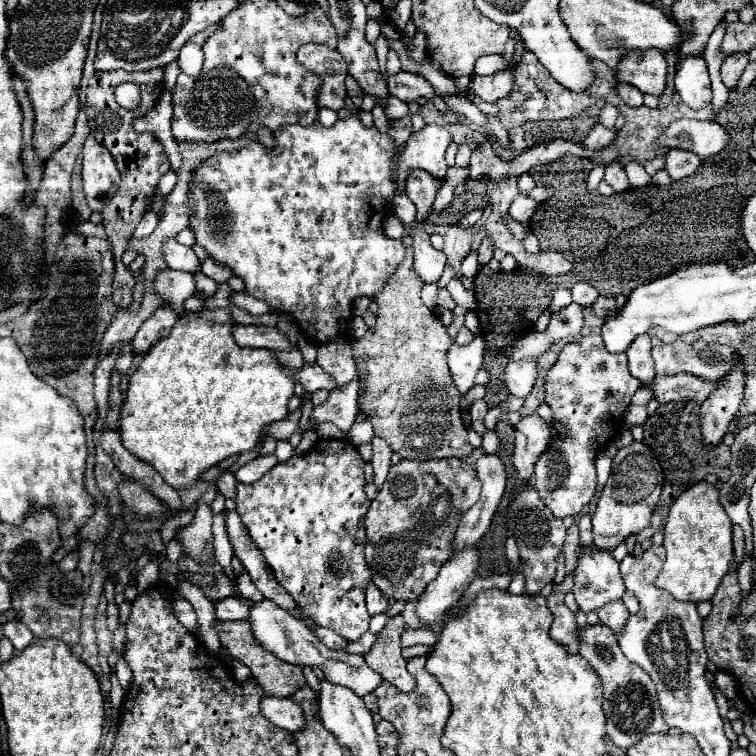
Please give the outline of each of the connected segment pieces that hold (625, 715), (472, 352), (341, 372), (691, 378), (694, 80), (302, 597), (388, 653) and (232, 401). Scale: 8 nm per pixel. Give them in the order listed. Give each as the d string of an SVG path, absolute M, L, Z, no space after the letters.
M601 623L587 625L579 631L579 639L581 639L579 653L603 679L603 697L605 697L603 711L607 717L607 735L611 737L611 741L621 749L627 749L645 735L665 733L669 727L663 721L651 677L621 653L621 647L617 645L613 631Z
M481 335L467 345L457 345L455 341L453 345L449 345L447 361L449 361L453 381L457 389L461 391L461 395L467 393L475 385L475 375L483 365L485 347L485 340Z
M339 337L337 341L329 341L329 345L319 345L317 347L317 365L321 365L337 383L337 387L341 389L341 385L347 385L349 381L353 381L357 377L357 365L353 359L353 351L351 351L351 339Z
M677 373L671 377L657 377L653 391L659 403L669 403L681 399L705 401L705 397L709 397L713 389L715 389L715 381L705 381L689 373Z
M701 55L687 57L677 65L675 91L689 109L699 111L711 105L713 93L711 93L707 63Z
M321 439L321 441L317 443L317 449L311 449L309 453L305 453L305 455L301 455L301 457L293 457L293 459L289 459L289 461L285 461L285 463L277 463L277 465L275 465L269 473L265 473L257 483L251 483L251 485L237 483L237 499L235 499L235 503L237 503L237 513L241 515L241 523L247 527L247 531L249 531L253 543L261 549L261 553L263 553L267 565L273 569L273 575L275 575L277 583L287 589L287 593L295 599L295 603L297 603L299 607L303 607L305 613L311 615L317 625L333 629L335 633L339 633L339 635L345 637L347 641L359 639L359 637L367 631L367 627L369 627L369 613L367 613L367 609L365 609L365 587L367 587L367 583L371 581L371 571L369 571L369 567L367 567L367 563L365 563L365 557L363 557L363 547L365 547L365 541L367 541L367 537L365 537L365 527L363 527L363 517L365 517L365 513L367 513L371 501L369 501L369 497L365 495L365 491L363 491L363 487L365 487L365 477L363 477L361 461L363 461L363 459L361 459L359 451L357 451L349 441L343 441L343 439Z
M395 615L387 621L385 629L377 635L373 649L365 655L365 661L371 669L375 669L385 681L395 685L399 691L413 691L415 679L405 669L405 659L401 657L401 633L405 631L405 621L401 615Z
M223 309L183 313L169 337L157 341L129 377L129 389L121 407L121 441L135 457L149 461L149 465L161 473L165 483L175 489L191 487L207 469L219 465L233 453L255 449L259 431L289 413L287 401L293 395L295 381L283 371L269 349L237 347L231 337L231 325L233 319Z

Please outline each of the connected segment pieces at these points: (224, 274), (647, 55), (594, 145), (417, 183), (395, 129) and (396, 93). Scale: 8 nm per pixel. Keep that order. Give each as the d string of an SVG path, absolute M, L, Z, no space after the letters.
M207 257L207 259L203 261L203 265L201 265L201 273L205 273L207 277L211 277L215 283L225 283L225 281L229 281L229 279L233 277L233 273L231 273L227 267L215 263L215 261L209 259L209 257Z
M643 49L627 53L615 67L615 79L637 87L641 93L661 95L665 89L667 63L657 49Z
M595 125L593 131L581 141L585 149L605 149L617 137L615 129L607 129L603 125Z
M413 171L413 175L407 179L407 197L417 205L417 219L423 221L431 213L431 205L435 201L437 191L443 187L445 180L438 180L425 173L425 171Z
M407 114L405 117L394 122L393 125L389 127L387 133L395 141L397 149L400 149L405 145L405 141L413 133L412 123L411 123L411 114Z
M399 71L395 75L389 75L387 87L389 87L389 93L393 97L399 97L405 103L415 101L423 95L429 95L429 99L435 95L433 87L421 75L413 75L407 71Z

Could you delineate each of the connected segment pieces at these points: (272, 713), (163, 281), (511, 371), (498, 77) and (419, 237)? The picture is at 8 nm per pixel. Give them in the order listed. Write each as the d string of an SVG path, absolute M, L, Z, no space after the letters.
M261 697L261 713L277 727L295 733L303 727L303 711L291 699L281 697Z
M163 269L157 271L153 289L153 293L159 295L165 305L169 305L177 315L181 315L185 311L185 301L195 293L195 281L191 273Z
M537 359L513 361L505 367L505 373L503 373L505 387L515 397L529 395L533 383L535 383L535 377L537 377Z
M497 71L493 75L473 75L471 83L467 87L467 93L485 101L485 103L495 103L501 97L509 95L513 85L513 75L511 71Z
M415 229L411 237L415 249L417 275L421 277L423 283L437 283L445 267L445 255L431 245L429 233L425 233L423 229Z

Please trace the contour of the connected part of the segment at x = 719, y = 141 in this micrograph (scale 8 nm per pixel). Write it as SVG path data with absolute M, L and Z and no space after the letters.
M679 119L673 121L661 139L661 145L667 149L687 149L707 159L723 151L729 143L729 133L717 121L697 121L697 119Z

